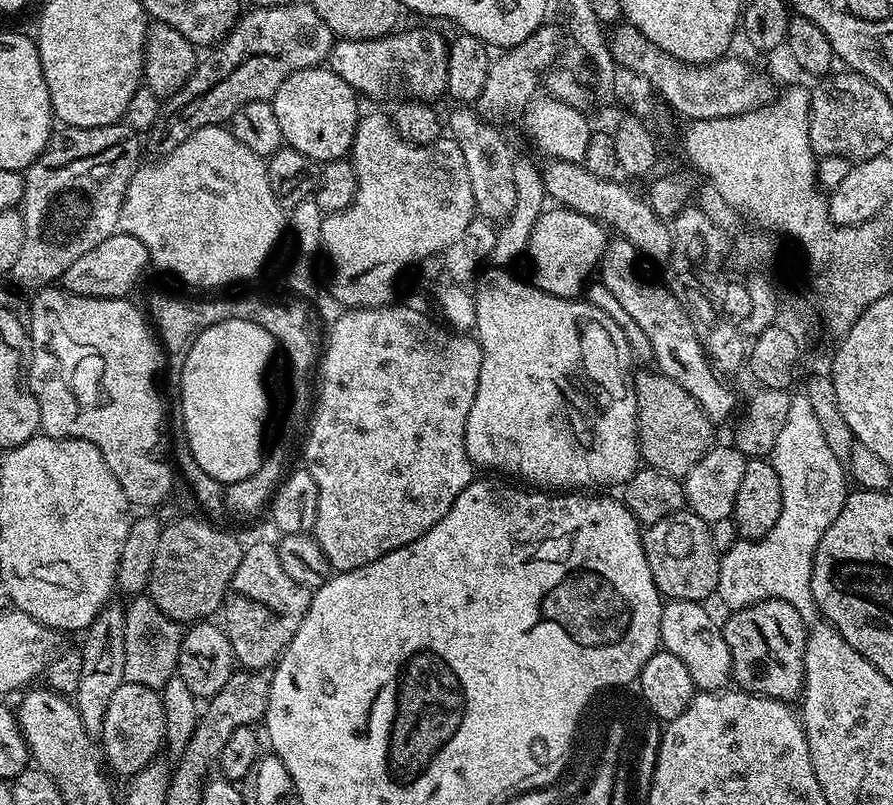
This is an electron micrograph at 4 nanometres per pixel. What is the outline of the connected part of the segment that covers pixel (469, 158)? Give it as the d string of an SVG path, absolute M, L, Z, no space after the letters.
M458 106L452 111L446 124L450 126L451 139L459 146L466 159L467 174L470 177L471 193L474 194L476 211L484 219L500 222L507 219L516 202L516 185L513 175L513 155L503 136L493 123L481 119L478 112L468 106Z

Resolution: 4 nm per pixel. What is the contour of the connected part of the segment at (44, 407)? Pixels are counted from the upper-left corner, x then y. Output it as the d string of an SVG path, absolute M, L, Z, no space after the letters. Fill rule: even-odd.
M49 286L46 288L39 289L35 293L36 296L32 300L32 324L30 320L30 359L26 364L26 379L28 381L28 389L32 391L34 394L34 398L38 402L38 410L40 411L40 432L45 436L53 436L54 438L58 438L59 440L85 440L86 442L90 442L94 446L98 446L98 450L102 454L102 458L106 458L106 466L110 466L110 470L114 474L114 478L118 478L118 486L122 486L122 490L126 494L126 498L128 499L129 505L136 506L136 504L141 504L142 509L144 510L152 510L155 504L160 504L164 499L167 498L168 495L172 492L172 472L174 476L174 468L171 463L168 464L164 461L164 452L160 449L160 431L164 432L166 428L166 404L162 399L160 401L160 394L162 398L162 392L156 389L156 371L161 371L162 368L162 349L158 343L158 337L154 331L153 325L150 323L149 317L145 315L143 311L140 312L135 308L134 305L131 304L131 299L121 298L118 300L103 300L102 298L90 298L89 296L76 296L72 292L65 292L63 287L60 286Z

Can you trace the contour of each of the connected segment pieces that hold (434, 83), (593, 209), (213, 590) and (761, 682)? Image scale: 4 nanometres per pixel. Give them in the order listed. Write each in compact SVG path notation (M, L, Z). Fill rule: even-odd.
M428 28L400 31L393 31L377 40L337 39L330 57L332 71L361 97L388 96L392 88L401 88L405 97L425 102L435 101L435 96L443 97L448 87L449 41Z
M549 159L543 165L544 188L547 195L561 208L569 208L583 216L599 220L613 233L631 242L641 257L649 256L652 260L667 261L672 255L672 230L669 221L658 218L650 210L647 199L635 196L626 185L619 184L619 179L600 180L583 163L571 164L565 160Z
M184 516L173 524L165 523L158 541L158 550L154 553L153 566L147 595L156 603L156 609L173 622L204 622L221 611L224 607L224 595L232 586L234 570L238 570L238 562L242 562L244 548L228 532L207 519L195 520L192 516Z
M763 600L751 604L748 608L738 608L731 613L728 621L723 621L726 646L730 646L732 659L732 675L737 689L745 692L755 692L758 696L768 696L772 692L789 692L795 697L798 692L798 640L792 637L791 628L798 624L800 615L790 602L781 600Z

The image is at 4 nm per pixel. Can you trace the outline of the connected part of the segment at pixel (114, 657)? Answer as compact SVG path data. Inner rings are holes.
M116 602L109 603L94 618L94 622L83 633L84 644L80 648L82 654L82 679L78 682L78 690L74 697L74 703L78 714L82 718L82 726L86 726L86 734L93 738L103 737L104 719L106 718L106 706L110 706L110 698L118 686L125 684L124 671L126 670L126 634L124 633L123 607L119 608Z

